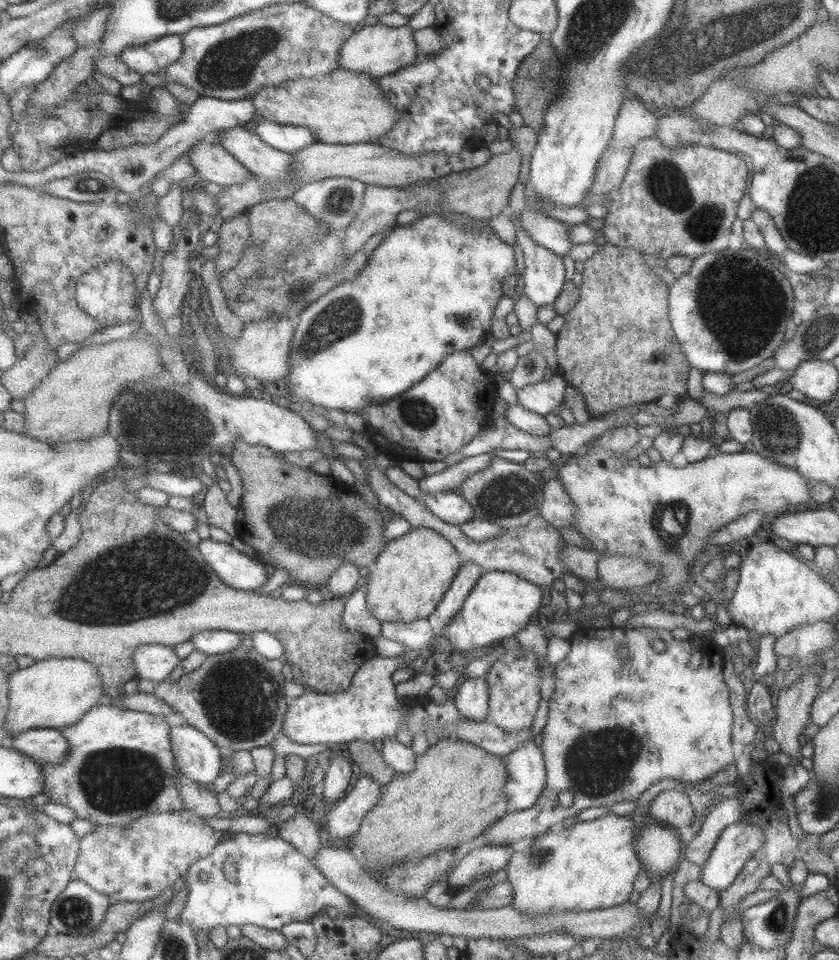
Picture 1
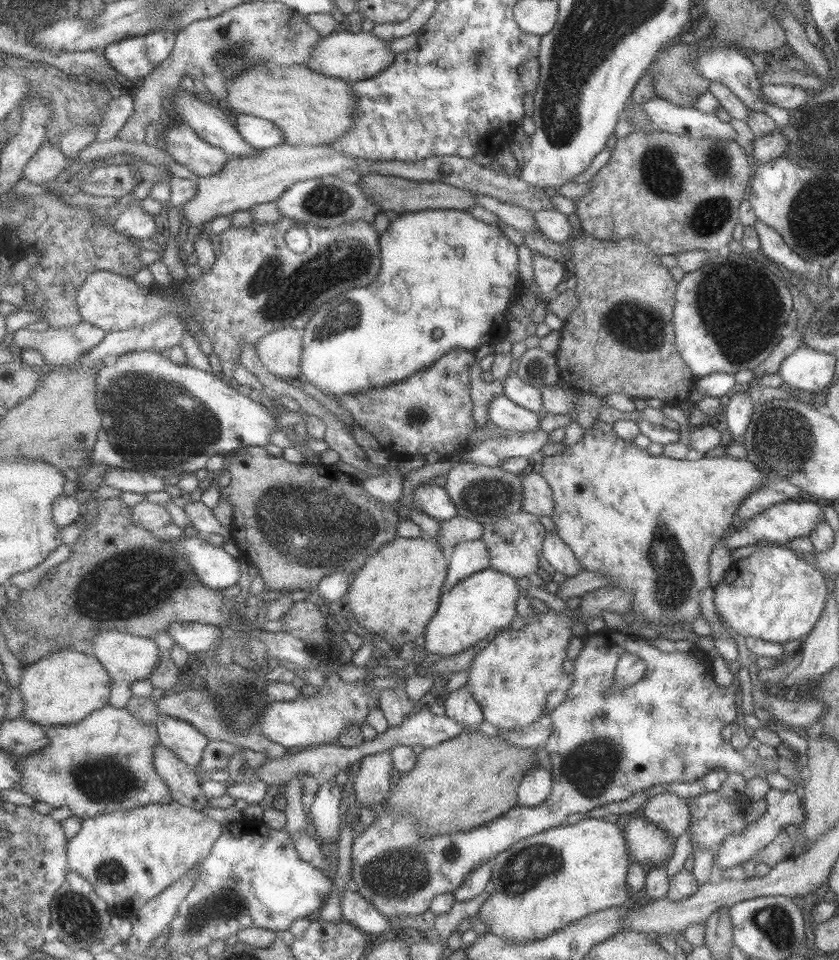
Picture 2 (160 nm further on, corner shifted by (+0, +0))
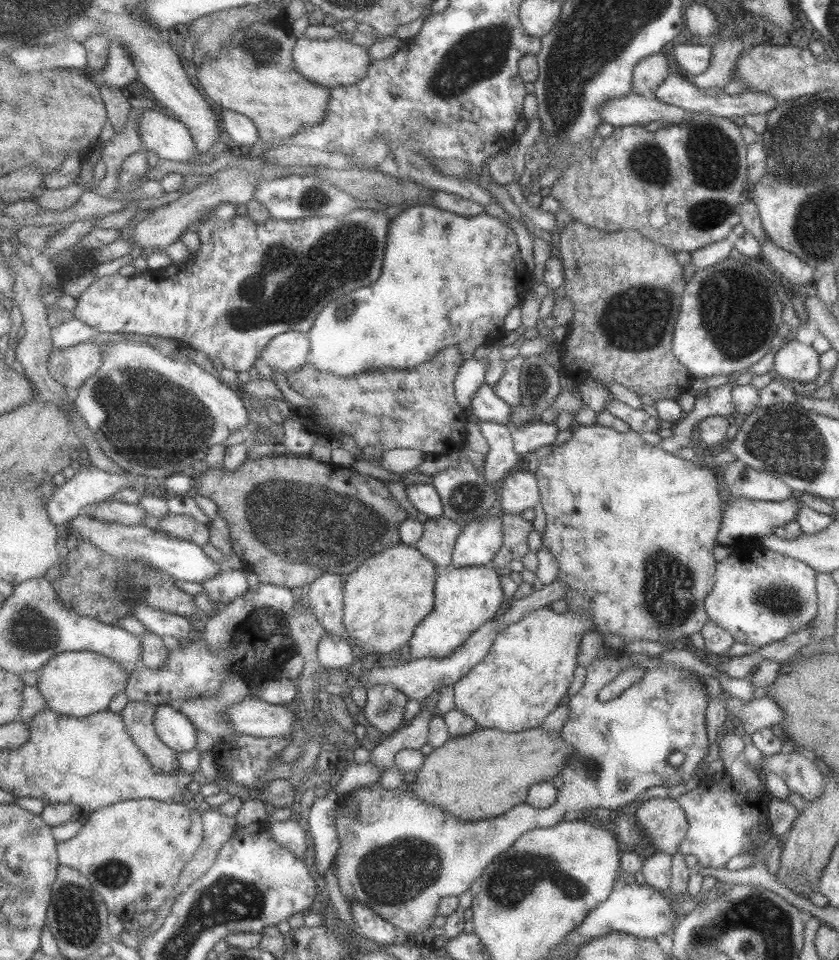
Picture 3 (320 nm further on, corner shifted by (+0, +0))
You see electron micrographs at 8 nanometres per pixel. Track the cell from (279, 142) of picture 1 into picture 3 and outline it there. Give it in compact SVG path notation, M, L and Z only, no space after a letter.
M225 107L220 113L224 130L242 149L257 147L262 142L257 125L247 115Z

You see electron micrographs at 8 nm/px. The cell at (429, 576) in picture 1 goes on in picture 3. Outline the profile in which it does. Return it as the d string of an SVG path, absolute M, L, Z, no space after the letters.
M403 542L367 559L346 576L343 622L350 642L376 657L409 645L416 628L435 608L435 583L440 571L416 546Z

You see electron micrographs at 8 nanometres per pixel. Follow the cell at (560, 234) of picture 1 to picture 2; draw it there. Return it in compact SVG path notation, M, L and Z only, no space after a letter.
M476 194L476 204L497 214L501 218L501 222L510 225L522 235L528 231L538 232L535 227L535 221L533 221L533 212L529 212L513 204L509 205L507 202L483 194Z

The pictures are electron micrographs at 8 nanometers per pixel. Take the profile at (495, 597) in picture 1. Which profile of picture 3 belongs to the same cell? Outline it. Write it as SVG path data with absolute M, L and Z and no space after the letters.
M451 566L437 575L436 603L431 614L416 628L410 640L411 658L445 658L454 655L473 632L497 616L503 604L501 570L490 566Z

